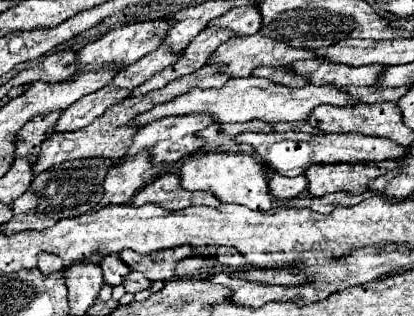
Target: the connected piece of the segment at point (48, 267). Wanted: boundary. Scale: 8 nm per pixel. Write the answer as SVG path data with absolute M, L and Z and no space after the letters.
M43 252L43 254L39 256L39 264L37 264L37 268L39 268L43 274L51 274L51 272L63 268L63 260L61 260L59 256L55 256L55 254L47 254L47 252Z

